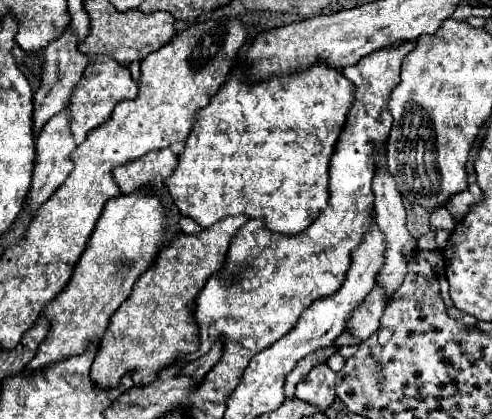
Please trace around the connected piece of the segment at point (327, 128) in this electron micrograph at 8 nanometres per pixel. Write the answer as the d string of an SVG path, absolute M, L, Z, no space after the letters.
M326 64L312 66L310 70L304 70L304 72L298 72L298 74L262 80L262 82L256 82L252 86L248 82L244 82L242 70L234 70L230 74L228 82L210 100L210 104L206 108L198 110L194 128L192 128L188 140L186 140L184 152L178 156L178 166L172 172L172 176L166 178L166 186L170 188L170 196L172 196L174 204L178 206L180 214L192 218L202 228L208 228L210 224L216 224L218 220L224 220L224 218L248 216L248 218L260 218L260 220L264 220L264 224L268 226L268 230L272 230L276 234L284 234L284 236L300 234L304 228L308 228L318 218L320 210L328 204L328 162L330 162L330 156L334 152L334 144L336 144L336 140L338 140L338 136L342 132L342 126L346 122L346 114L348 114L352 102L354 102L354 86L350 84L350 80L346 80L342 76L342 72L338 72L334 68L328 68Z

